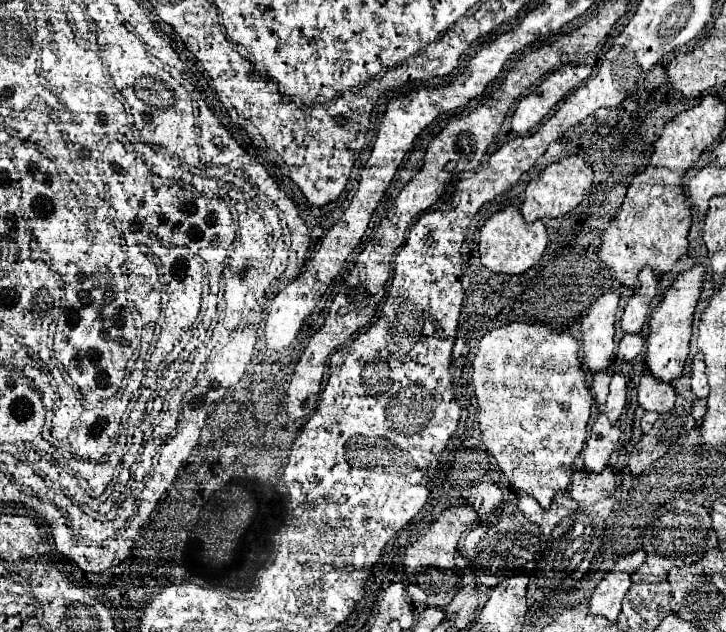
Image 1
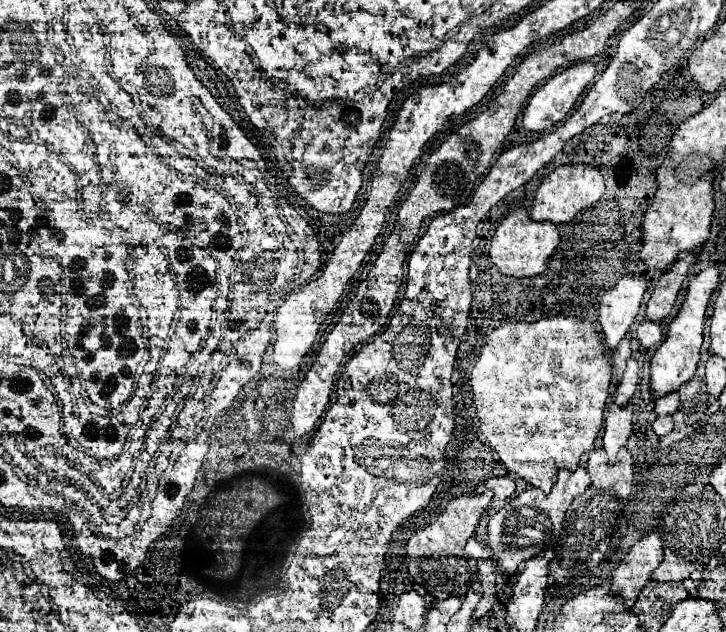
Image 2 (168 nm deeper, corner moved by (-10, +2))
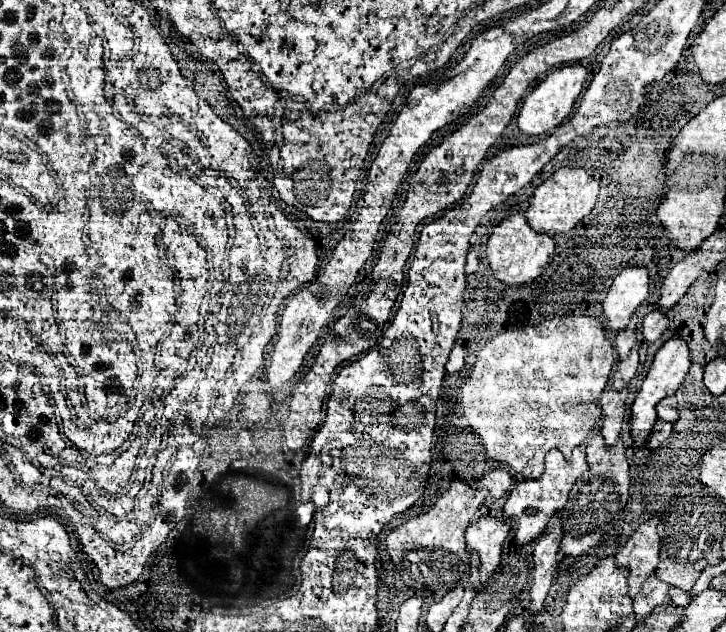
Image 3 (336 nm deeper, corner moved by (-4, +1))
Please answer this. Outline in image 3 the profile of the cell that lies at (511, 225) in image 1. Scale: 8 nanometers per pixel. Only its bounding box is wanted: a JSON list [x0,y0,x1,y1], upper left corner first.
[486,214,552,284]

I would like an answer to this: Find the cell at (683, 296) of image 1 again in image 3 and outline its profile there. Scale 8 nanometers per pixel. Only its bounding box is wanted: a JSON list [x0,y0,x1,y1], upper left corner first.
[630,336,690,446]

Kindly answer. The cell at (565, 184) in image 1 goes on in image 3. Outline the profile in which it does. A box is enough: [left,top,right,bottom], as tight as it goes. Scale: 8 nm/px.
[526,168,600,236]

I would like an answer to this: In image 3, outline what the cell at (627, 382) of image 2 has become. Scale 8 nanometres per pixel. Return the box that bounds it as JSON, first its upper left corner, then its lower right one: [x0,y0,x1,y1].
[612,346,638,390]

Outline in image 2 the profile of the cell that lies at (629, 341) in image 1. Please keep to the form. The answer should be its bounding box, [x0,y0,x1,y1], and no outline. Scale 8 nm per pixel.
[636,319,664,349]

